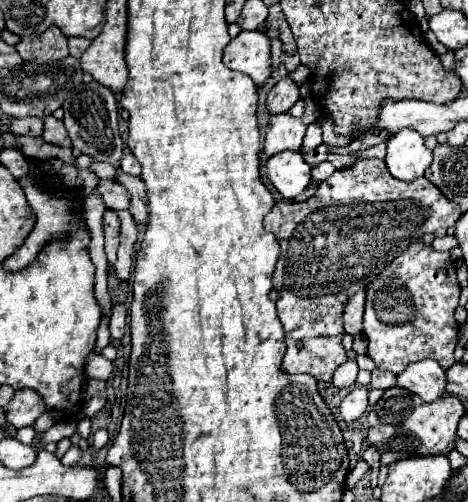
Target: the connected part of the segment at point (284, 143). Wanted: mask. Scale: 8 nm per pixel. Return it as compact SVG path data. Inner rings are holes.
M312 96L302 98L304 114L294 118L290 114L274 114L268 118L268 128L264 136L264 154L274 156L284 150L300 150L306 126L316 122L318 118L318 104Z

